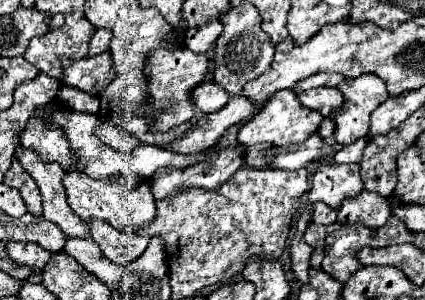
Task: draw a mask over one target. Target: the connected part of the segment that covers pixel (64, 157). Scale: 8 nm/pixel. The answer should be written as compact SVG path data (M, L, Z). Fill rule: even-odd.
M29 118L25 132L21 134L21 146L35 150L45 162L59 162L63 170L73 170L73 156L67 146L65 132L43 126L43 118Z

